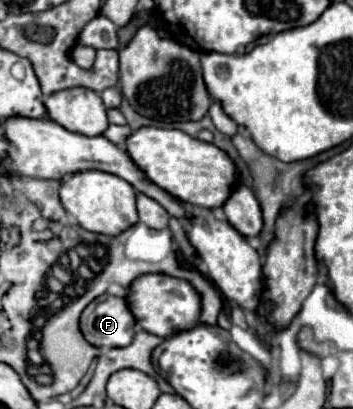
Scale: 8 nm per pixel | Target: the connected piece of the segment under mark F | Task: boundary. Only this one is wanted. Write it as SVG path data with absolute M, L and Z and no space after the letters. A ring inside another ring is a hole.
M110 294L90 302L80 316L84 338L98 348L128 346L134 338L134 324L128 300Z

